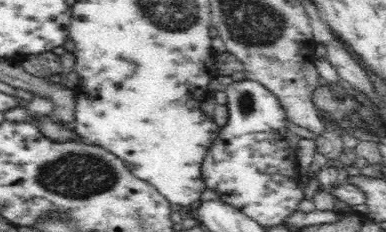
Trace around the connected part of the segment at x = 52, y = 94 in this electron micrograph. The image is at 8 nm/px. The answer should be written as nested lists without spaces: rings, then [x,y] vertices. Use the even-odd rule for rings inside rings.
[[[29,74],[29,94],[41,96],[45,100],[51,100],[53,110],[51,116],[55,120],[61,120],[65,124],[75,124],[75,112],[77,112],[77,90],[69,90],[67,86],[37,78]]]

